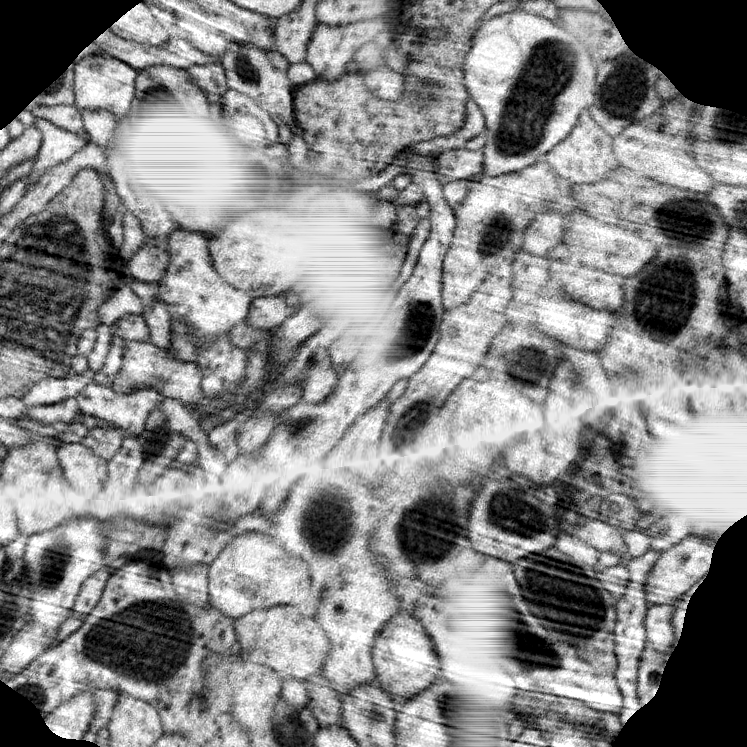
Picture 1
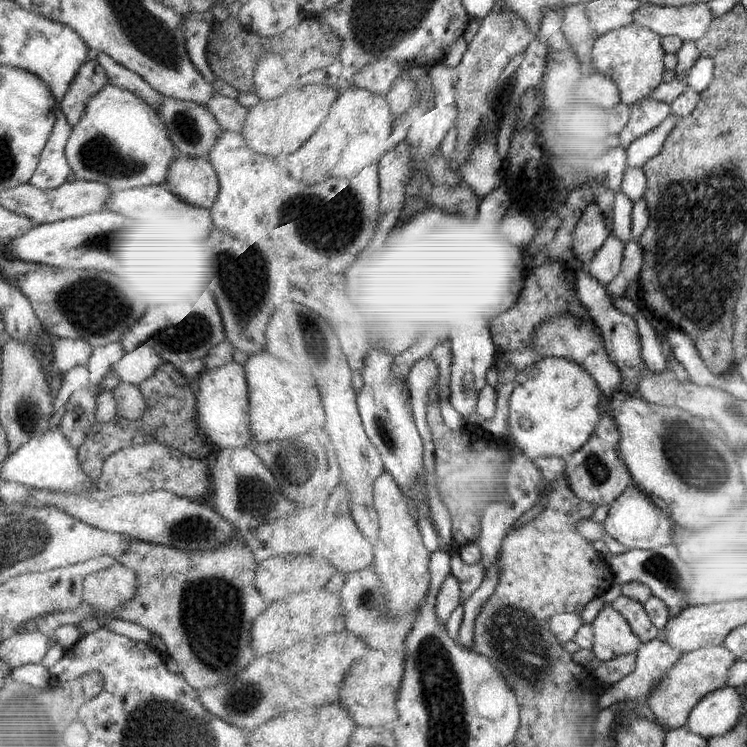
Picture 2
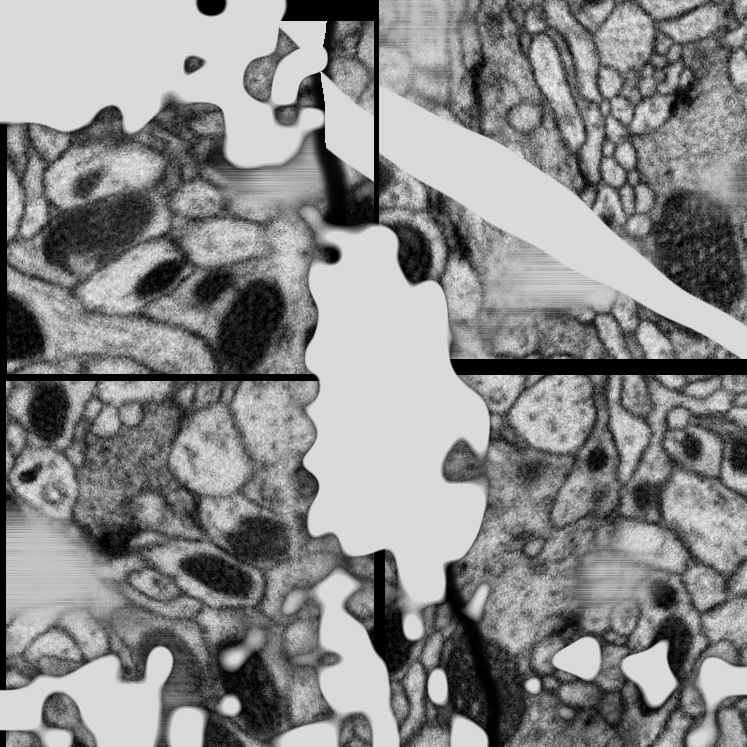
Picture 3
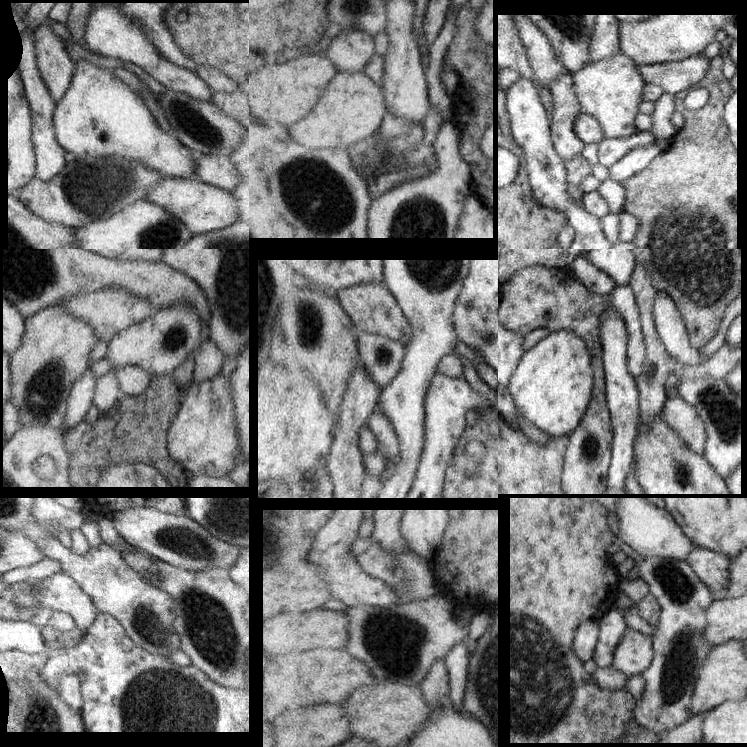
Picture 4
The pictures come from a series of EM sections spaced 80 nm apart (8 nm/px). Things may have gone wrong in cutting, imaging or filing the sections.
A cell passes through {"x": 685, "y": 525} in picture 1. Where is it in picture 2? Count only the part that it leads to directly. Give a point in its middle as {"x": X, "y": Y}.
{"x": 79, "y": 415}

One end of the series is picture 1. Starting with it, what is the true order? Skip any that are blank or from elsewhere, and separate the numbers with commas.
1, 2, 4, 3

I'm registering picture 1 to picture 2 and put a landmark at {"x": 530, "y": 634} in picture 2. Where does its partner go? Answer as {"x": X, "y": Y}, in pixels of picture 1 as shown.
{"x": 413, "y": 82}

